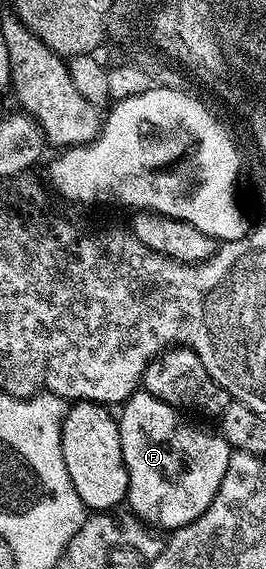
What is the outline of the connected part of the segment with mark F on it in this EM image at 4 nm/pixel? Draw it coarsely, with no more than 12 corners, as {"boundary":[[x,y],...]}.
{"boundary":[[138,391],[119,413],[132,516],[189,525],[231,452]]}

